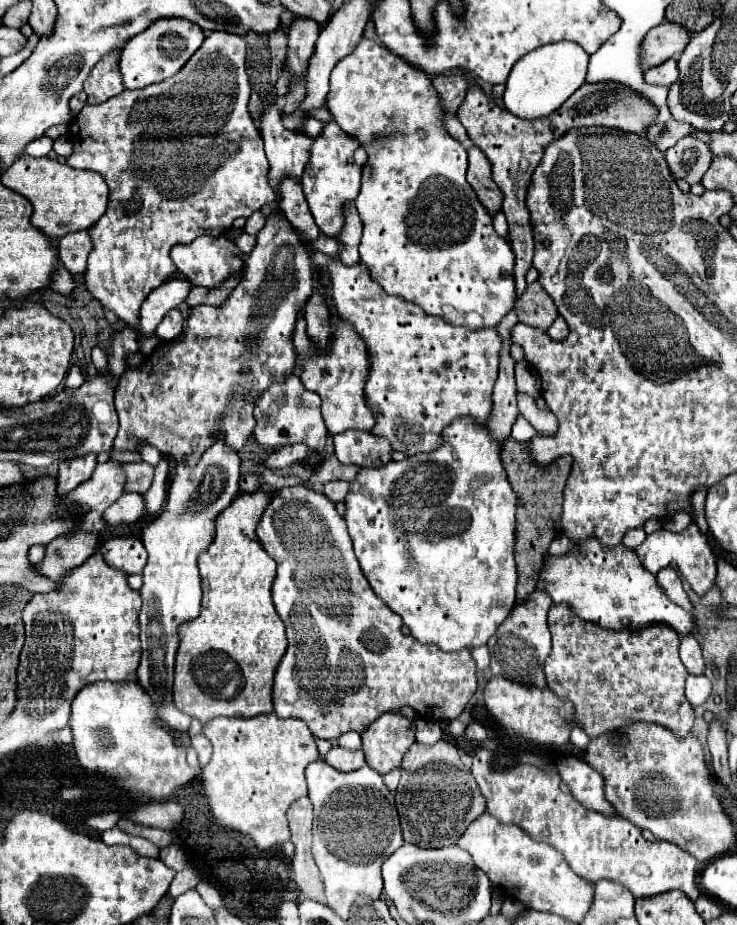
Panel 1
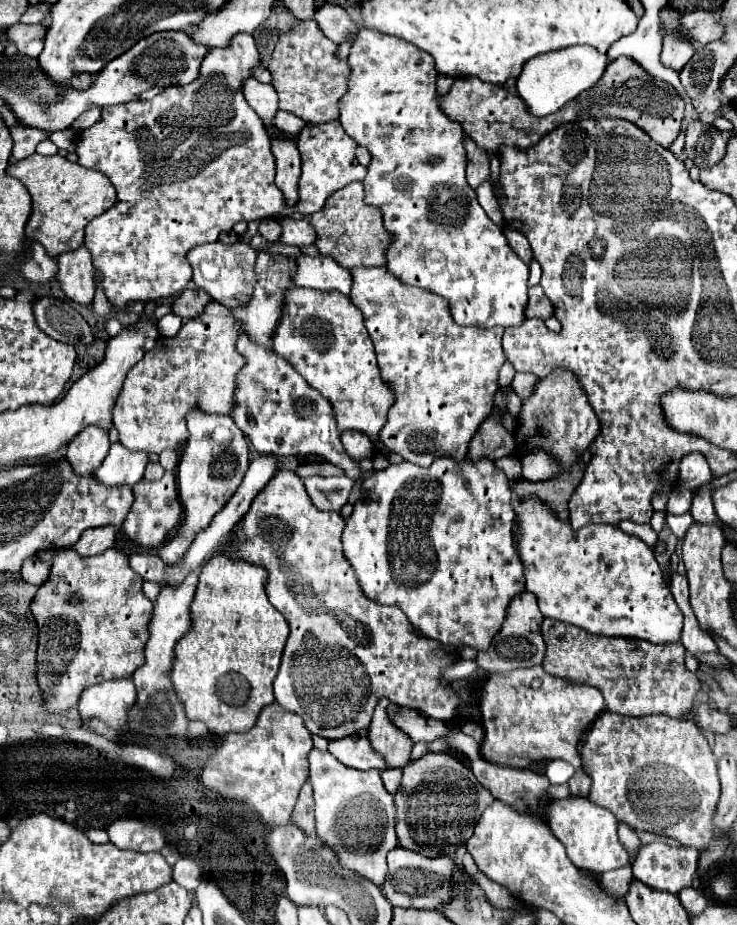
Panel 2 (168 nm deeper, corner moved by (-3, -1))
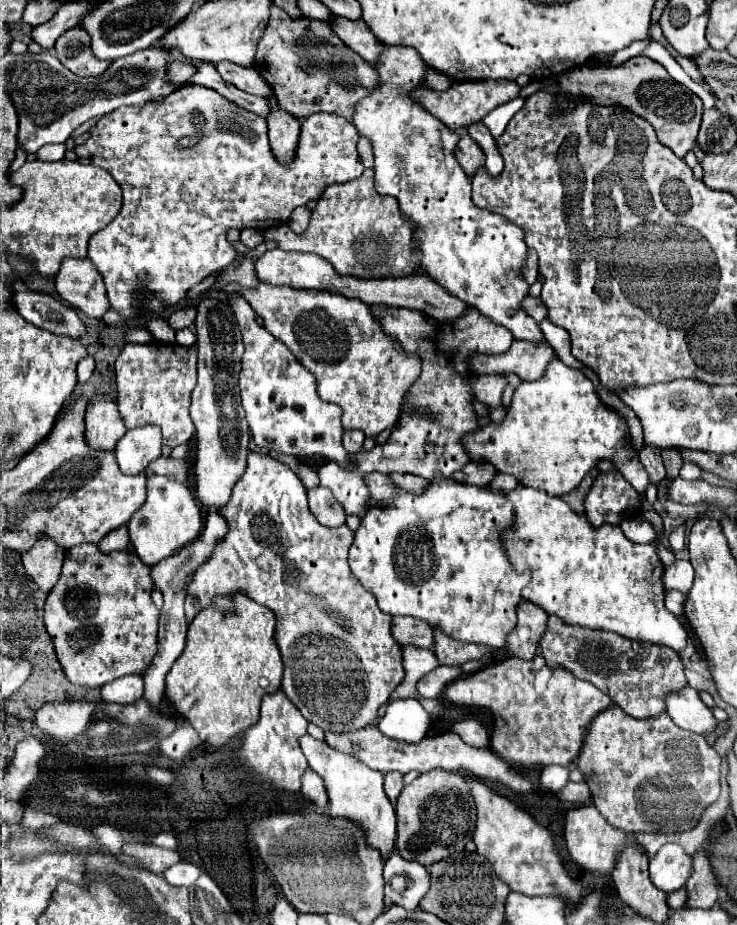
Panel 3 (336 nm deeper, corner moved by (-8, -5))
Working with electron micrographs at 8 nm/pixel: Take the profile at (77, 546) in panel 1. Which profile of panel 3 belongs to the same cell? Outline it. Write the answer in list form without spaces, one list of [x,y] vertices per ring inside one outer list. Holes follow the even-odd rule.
[[[117,527],[115,531],[107,533],[103,537],[103,541],[99,543],[99,549],[103,553],[111,553],[111,551],[121,551],[121,549],[127,549],[129,545],[129,533],[127,533],[127,527]]]

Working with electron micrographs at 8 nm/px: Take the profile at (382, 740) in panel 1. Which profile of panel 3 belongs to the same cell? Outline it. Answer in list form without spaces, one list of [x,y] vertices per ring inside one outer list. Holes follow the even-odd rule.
[[[405,645],[403,647],[403,669],[405,669],[405,679],[403,683],[391,693],[391,699],[399,699],[399,697],[415,697],[415,685],[417,681],[427,675],[429,671],[433,671],[439,665],[439,661],[435,659],[435,653],[431,649],[421,649],[421,647],[413,647],[413,645]]]

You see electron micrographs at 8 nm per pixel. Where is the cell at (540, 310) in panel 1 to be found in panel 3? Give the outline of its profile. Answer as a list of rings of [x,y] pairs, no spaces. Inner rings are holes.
[[[527,297],[523,299],[523,311],[533,317],[537,323],[541,323],[547,317],[547,309],[543,307],[543,301],[539,297]]]

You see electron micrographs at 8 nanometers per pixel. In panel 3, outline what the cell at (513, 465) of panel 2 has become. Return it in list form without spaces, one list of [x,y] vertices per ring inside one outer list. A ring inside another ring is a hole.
[[[495,475],[493,477],[493,481],[489,483],[489,489],[493,491],[493,493],[509,493],[513,487],[515,487],[517,483],[511,479],[511,475]]]

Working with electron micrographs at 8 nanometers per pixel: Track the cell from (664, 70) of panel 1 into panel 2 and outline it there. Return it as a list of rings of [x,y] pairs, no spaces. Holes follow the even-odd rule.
[[[666,9],[662,13],[662,19],[664,19],[664,41],[662,41],[662,65],[664,67],[670,67],[674,71],[680,71],[694,55],[696,47],[694,43],[690,41],[684,41],[680,39],[678,35],[678,17],[680,13],[672,11],[672,9]]]

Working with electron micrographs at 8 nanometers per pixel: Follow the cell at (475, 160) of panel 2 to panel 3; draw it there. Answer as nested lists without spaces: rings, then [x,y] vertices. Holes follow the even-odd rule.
[[[465,131],[461,133],[459,143],[455,147],[455,159],[465,169],[467,175],[473,175],[477,171],[477,167],[481,167],[485,163],[485,155],[483,155],[481,147]]]

